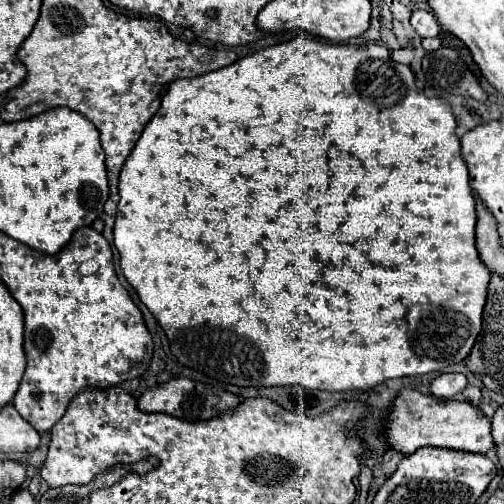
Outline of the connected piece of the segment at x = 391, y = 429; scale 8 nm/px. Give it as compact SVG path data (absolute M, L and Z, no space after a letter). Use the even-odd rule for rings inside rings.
M402 390L394 402L392 412L386 418L386 438L392 448L410 454L420 446L452 448L474 454L486 454L494 448L494 438L490 432L490 420L470 402L458 400L438 400L418 390Z

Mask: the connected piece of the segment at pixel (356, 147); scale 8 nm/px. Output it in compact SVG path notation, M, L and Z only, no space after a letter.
M296 36L290 42L282 42L282 44L266 48L266 50L260 50L256 54L250 54L216 72L208 72L208 74L202 74L196 78L174 80L162 98L162 106L160 106L158 114L146 124L140 140L136 142L132 154L128 156L128 160L122 166L122 172L120 172L120 202L118 202L118 214L116 214L116 224L114 224L114 246L120 252L122 274L126 276L130 286L138 292L138 296L146 304L146 308L156 316L158 324L162 326L162 330L168 336L170 350L178 358L178 362L182 362L184 366L190 366L210 378L216 378L220 382L228 382L228 384L236 384L236 386L256 386L256 388L304 386L308 390L348 392L348 390L370 390L390 378L442 372L446 366L458 364L470 354L474 340L482 330L480 328L482 310L486 304L486 290L488 290L488 282L490 282L490 272L486 270L486 266L480 264L478 252L474 246L476 200L472 198L472 190L468 184L468 168L460 156L460 138L456 136L456 126L458 126L458 120L456 120L450 104L442 102L440 98L428 98L422 90L418 90L410 66L392 60L392 56L390 56L390 70L388 70L388 48L378 46L378 44L368 44L368 46L324 44L324 42L308 40L304 36Z

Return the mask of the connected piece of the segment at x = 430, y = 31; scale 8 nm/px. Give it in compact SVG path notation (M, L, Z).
M414 10L410 24L414 26L414 30L422 38L430 38L430 36L438 36L440 34L440 24L438 24L436 16L432 12L428 12L428 10Z

